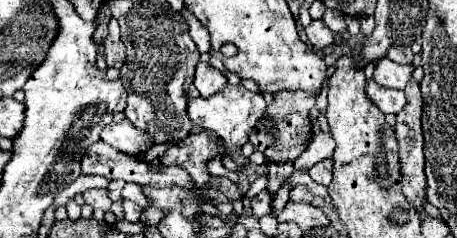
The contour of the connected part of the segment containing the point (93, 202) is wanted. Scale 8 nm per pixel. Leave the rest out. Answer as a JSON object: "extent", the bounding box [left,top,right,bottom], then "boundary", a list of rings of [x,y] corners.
{"extent":[84,190,112,212],"boundary":[[[86,190],[84,192],[84,200],[88,206],[92,206],[94,210],[104,210],[108,212],[112,206],[112,200],[108,198],[106,190]]]}

